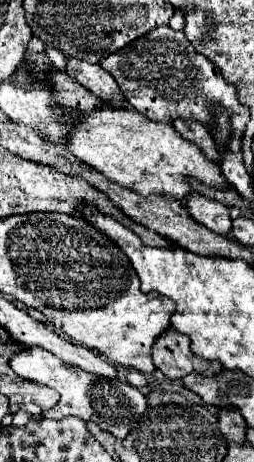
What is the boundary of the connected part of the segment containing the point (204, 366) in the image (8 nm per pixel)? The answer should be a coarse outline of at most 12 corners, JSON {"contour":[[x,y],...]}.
{"contour":[[174,329],[154,343],[154,365],[170,379],[212,377],[222,365],[192,361],[190,337]]}

